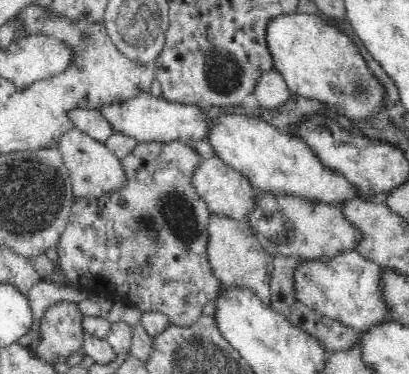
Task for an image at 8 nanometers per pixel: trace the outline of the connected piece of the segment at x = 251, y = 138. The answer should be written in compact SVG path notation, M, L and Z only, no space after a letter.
M224 114L213 119L208 142L222 162L242 173L258 194L306 199L308 203L326 203L343 207L354 199L384 202L386 194L365 195L354 181L334 168L326 167L305 139L280 130L256 115Z

